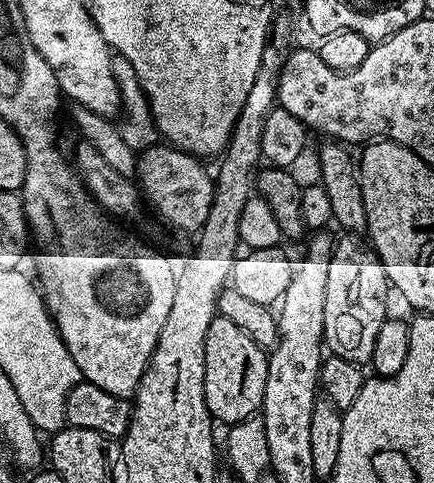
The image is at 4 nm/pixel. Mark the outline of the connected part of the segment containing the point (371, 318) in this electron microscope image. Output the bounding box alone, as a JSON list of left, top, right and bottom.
[324,236,390,364]

